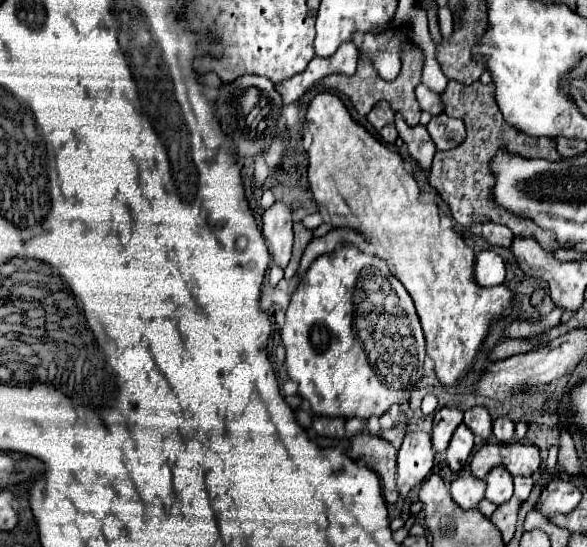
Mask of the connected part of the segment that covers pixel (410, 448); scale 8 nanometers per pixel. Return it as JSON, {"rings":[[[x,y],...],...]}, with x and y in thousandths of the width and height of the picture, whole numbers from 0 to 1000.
{"rings":[[[692,792],[688,810],[678,824],[678,890],[695,898],[716,887],[739,846],[739,824],[729,792]]]}

